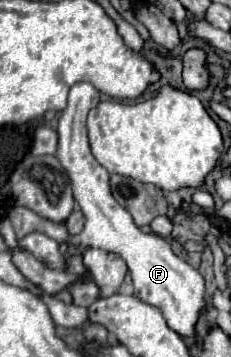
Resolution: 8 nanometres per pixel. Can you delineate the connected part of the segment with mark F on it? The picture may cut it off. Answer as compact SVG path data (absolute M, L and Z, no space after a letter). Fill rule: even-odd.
M78 82L70 88L68 106L62 110L58 120L58 160L70 176L74 200L80 204L86 226L78 236L70 236L68 244L86 244L92 248L102 248L106 252L118 254L130 270L134 296L150 306L162 310L168 326L180 336L192 336L200 310L204 308L204 278L188 262L178 258L170 250L170 242L154 232L142 232L134 222L130 212L122 208L112 192L108 178L110 174L94 160L88 136L86 136L86 114L94 104L100 102L100 92L90 82Z

